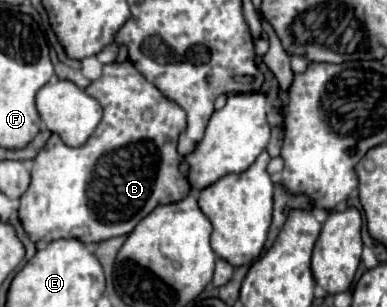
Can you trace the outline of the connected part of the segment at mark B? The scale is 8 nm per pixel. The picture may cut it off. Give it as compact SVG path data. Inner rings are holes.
M127 60L123 64L103 66L99 80L91 82L85 92L99 100L103 106L103 118L91 138L83 146L67 146L63 140L49 138L41 148L31 168L31 184L21 196L19 218L31 240L51 242L59 238L77 238L83 244L103 242L113 236L129 234L155 206L173 204L183 200L191 192L191 184L181 174L179 164L185 160L177 152L177 138L185 130L185 112L145 80L141 72Z

